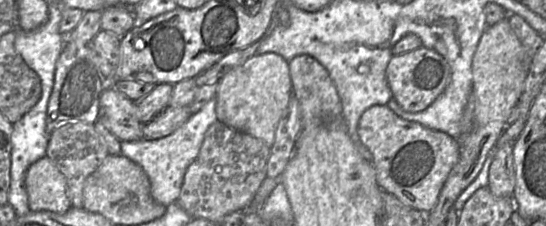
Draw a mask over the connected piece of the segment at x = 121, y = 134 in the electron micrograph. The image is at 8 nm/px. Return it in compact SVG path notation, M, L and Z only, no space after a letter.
M113 86L103 89L99 97L100 116L107 129L120 141L144 138L143 123L137 118L136 104Z

